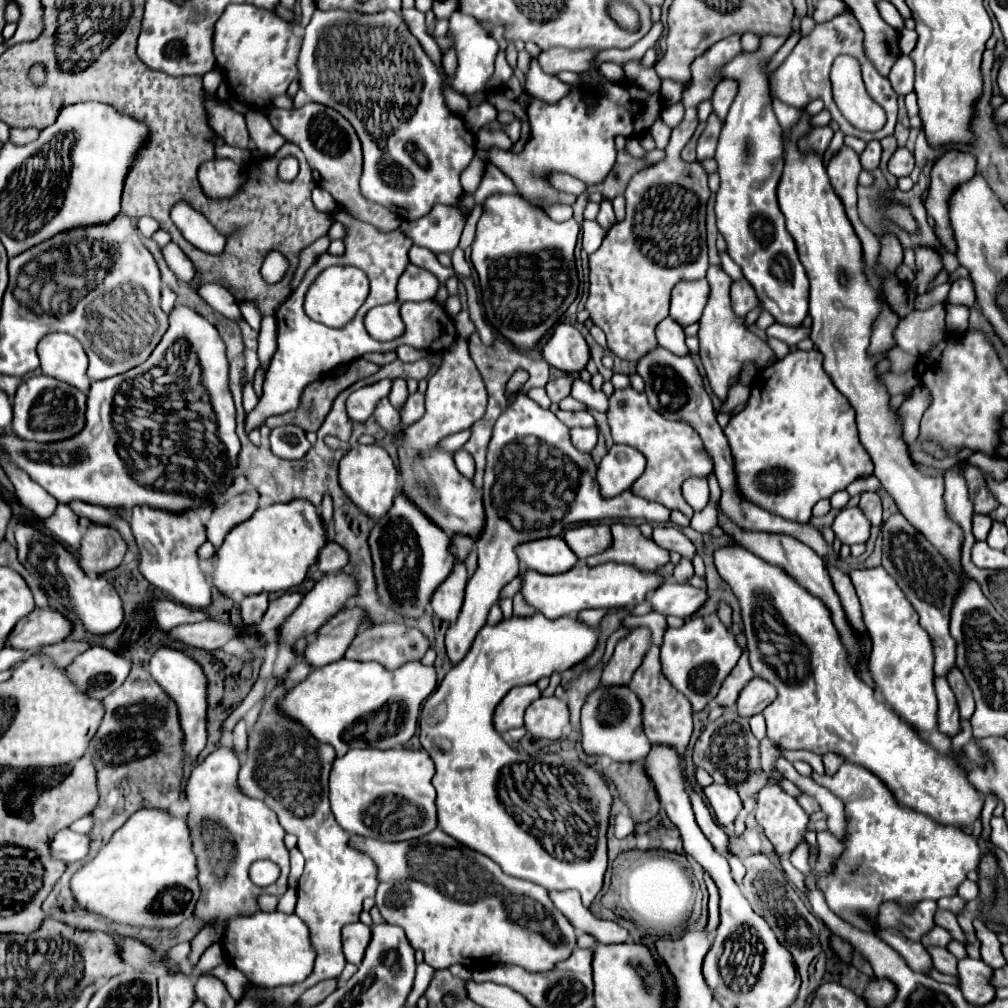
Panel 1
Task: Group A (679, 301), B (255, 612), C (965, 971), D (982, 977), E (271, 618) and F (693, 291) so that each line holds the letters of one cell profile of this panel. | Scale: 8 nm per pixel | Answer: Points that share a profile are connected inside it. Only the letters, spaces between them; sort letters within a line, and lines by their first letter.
A F
B
C D
E

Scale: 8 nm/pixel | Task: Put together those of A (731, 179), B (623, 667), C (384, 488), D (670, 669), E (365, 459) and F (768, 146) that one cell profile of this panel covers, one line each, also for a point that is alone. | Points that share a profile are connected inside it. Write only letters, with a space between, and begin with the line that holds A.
A F
B
C E
D

